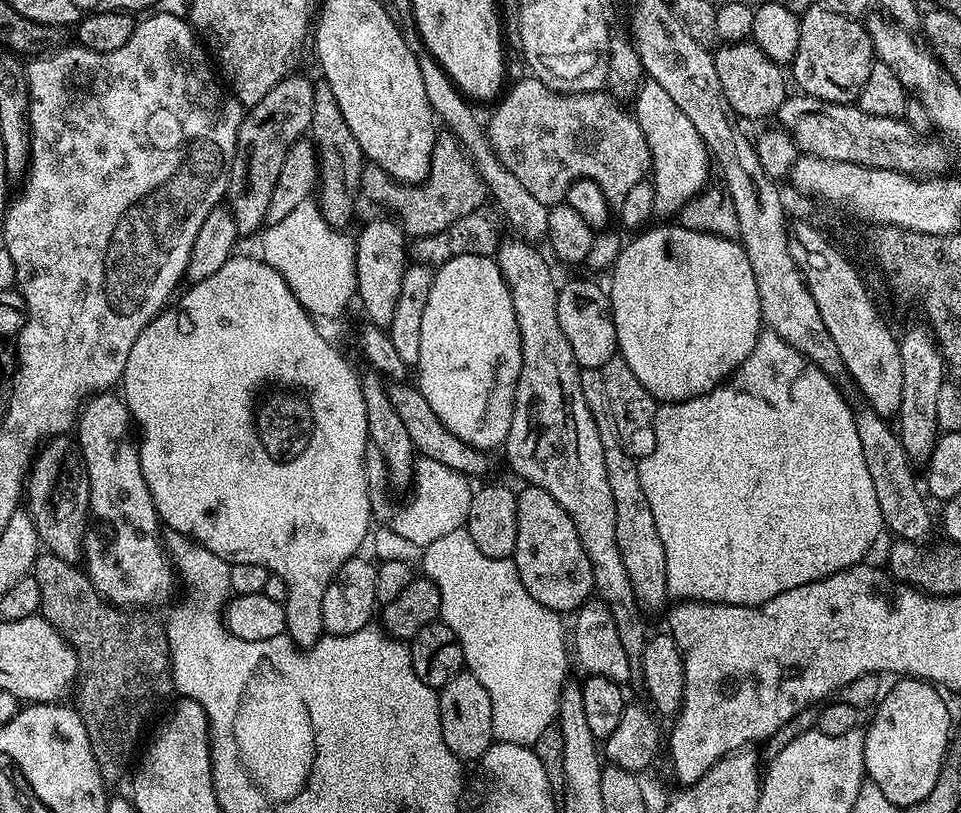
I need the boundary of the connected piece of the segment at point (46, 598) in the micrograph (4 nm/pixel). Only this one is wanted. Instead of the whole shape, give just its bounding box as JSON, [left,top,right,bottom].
[34,554,173,782]

